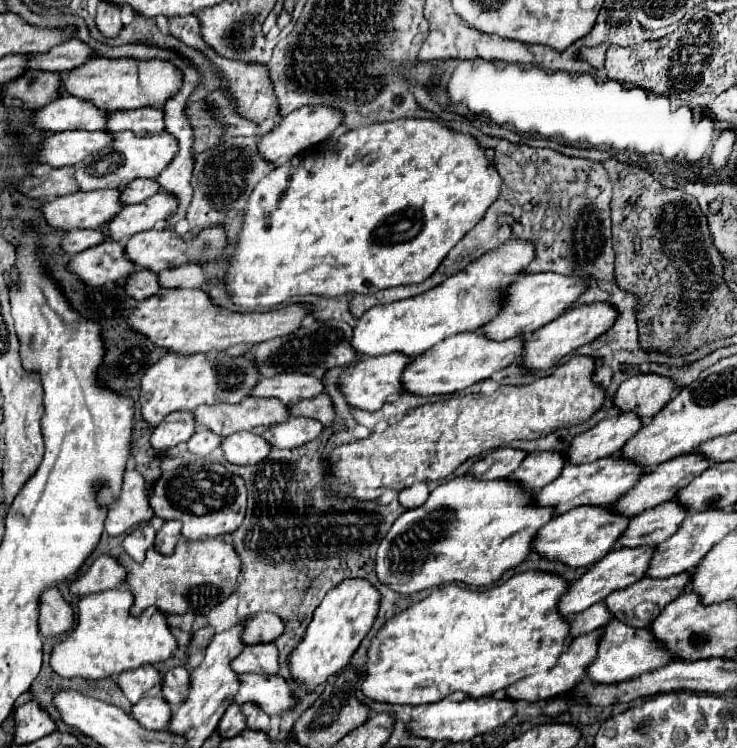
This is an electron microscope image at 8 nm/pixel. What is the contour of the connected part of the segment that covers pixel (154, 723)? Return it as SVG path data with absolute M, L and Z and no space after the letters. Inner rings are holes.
M142 697L138 703L132 705L130 715L144 727L144 729L156 729L162 731L166 723L170 721L172 709L170 705L164 705L160 697Z

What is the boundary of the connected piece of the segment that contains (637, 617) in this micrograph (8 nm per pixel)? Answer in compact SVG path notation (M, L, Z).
M682 573L682 575L672 575L668 579L650 579L650 577L644 577L640 581L636 581L634 585L630 587L624 587L616 593L610 593L604 603L608 607L608 611L612 611L612 615L620 621L624 621L626 625L632 625L632 627L648 627L658 615L660 611L670 603L674 601L680 591L684 591L684 587L688 585L690 581L690 573Z

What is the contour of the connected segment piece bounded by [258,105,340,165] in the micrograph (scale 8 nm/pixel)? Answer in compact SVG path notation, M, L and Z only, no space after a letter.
M320 105L296 109L290 115L286 115L270 133L266 133L258 141L258 155L268 163L280 165L280 163L292 159L296 153L322 143L338 125L340 125L340 113L336 113L336 109L328 109L328 107L320 107Z

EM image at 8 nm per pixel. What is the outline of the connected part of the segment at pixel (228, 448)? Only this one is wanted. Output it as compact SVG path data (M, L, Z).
M248 431L226 437L220 447L228 463L234 465L256 465L270 453L270 445L260 435L252 435Z

